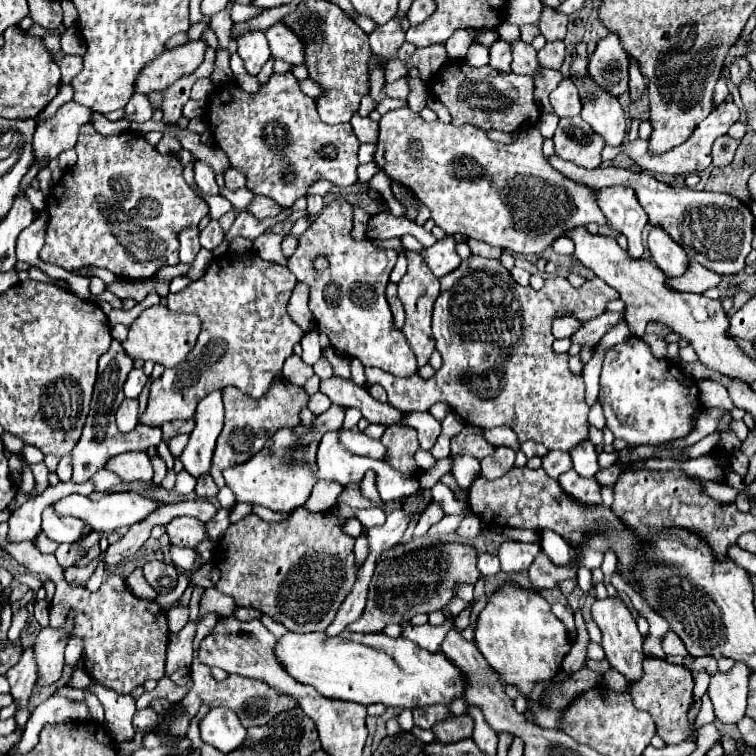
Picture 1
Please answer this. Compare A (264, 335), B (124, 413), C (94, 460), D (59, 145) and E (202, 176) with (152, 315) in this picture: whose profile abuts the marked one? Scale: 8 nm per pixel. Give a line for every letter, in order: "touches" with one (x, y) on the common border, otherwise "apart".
A: touches (197, 336)
B: apart
C: touches (126, 352)
D: apart
E: apart

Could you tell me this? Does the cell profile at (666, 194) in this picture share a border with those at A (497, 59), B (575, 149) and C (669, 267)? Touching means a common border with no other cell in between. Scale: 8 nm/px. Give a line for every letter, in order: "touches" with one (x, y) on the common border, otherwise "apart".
A: apart
B: touches (574, 162)
C: touches (673, 239)

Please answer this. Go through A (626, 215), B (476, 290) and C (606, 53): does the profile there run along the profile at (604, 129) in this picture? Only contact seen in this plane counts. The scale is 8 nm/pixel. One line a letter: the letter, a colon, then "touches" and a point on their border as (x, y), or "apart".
A: apart
B: apart
C: touches (596, 83)

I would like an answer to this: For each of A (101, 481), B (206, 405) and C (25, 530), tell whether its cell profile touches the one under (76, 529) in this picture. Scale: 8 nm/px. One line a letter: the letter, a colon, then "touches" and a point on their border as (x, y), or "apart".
A: apart
B: apart
C: touches (41, 518)

